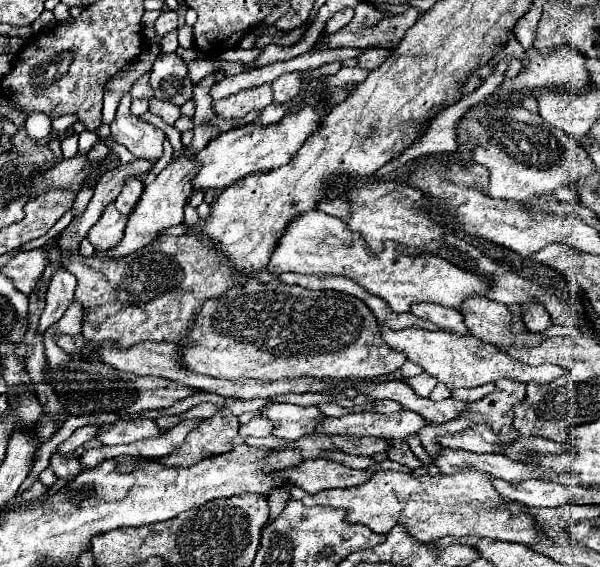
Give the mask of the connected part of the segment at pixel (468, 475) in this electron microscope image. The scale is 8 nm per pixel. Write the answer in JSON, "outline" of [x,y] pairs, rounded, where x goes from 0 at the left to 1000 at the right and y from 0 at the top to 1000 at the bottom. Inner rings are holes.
{"outline":[[[775,822],[758,836],[708,836],[698,843],[645,829],[628,832],[618,850],[608,850],[592,864],[538,864],[522,875],[502,861],[485,861],[485,878],[502,882],[508,892],[538,889],[572,896],[578,899],[582,921],[608,924],[628,942],[645,942],[658,924],[675,924],[688,949],[702,956],[722,956],[738,945],[815,945],[825,952],[888,963],[905,949],[888,921],[888,910],[875,903],[852,910],[845,899],[852,882],[825,864],[818,836],[798,832],[785,822]]]}

